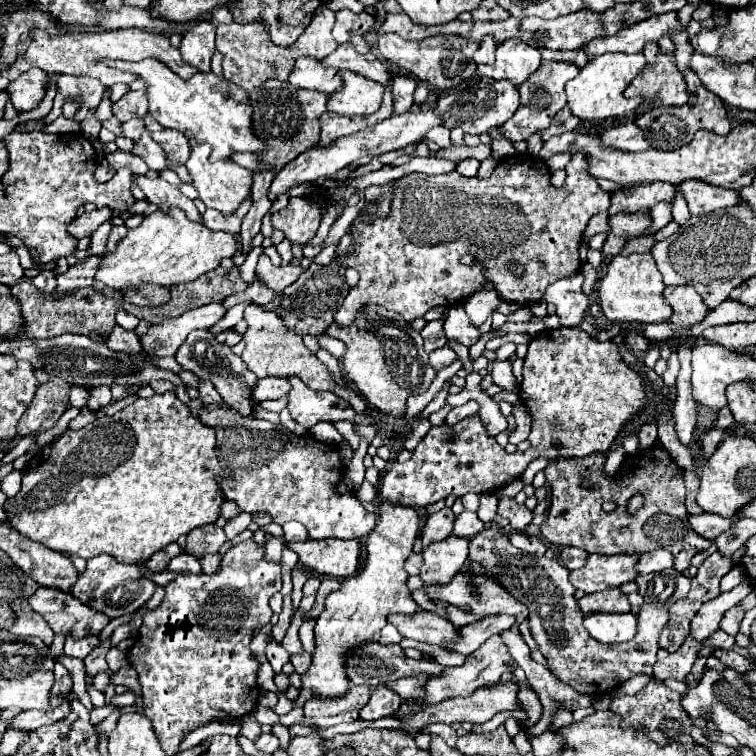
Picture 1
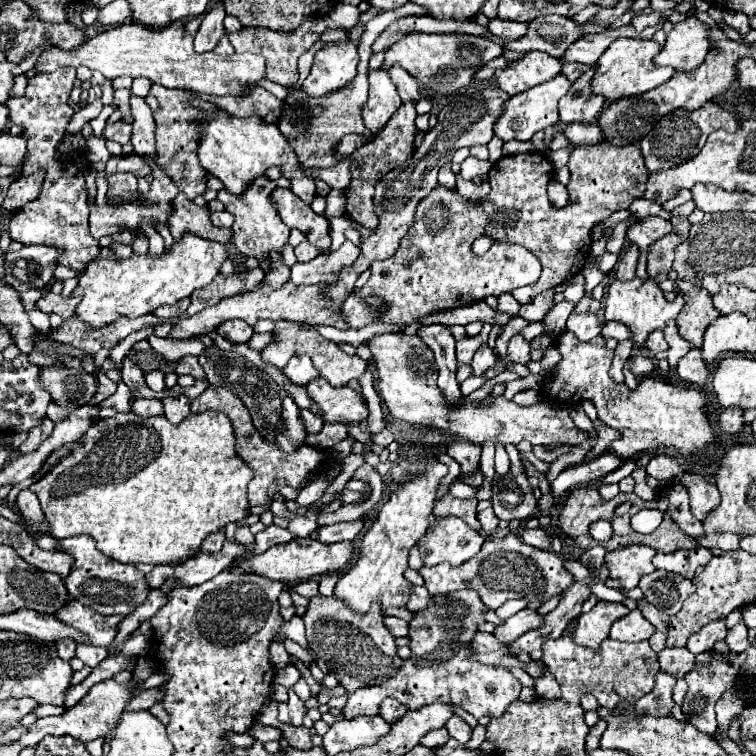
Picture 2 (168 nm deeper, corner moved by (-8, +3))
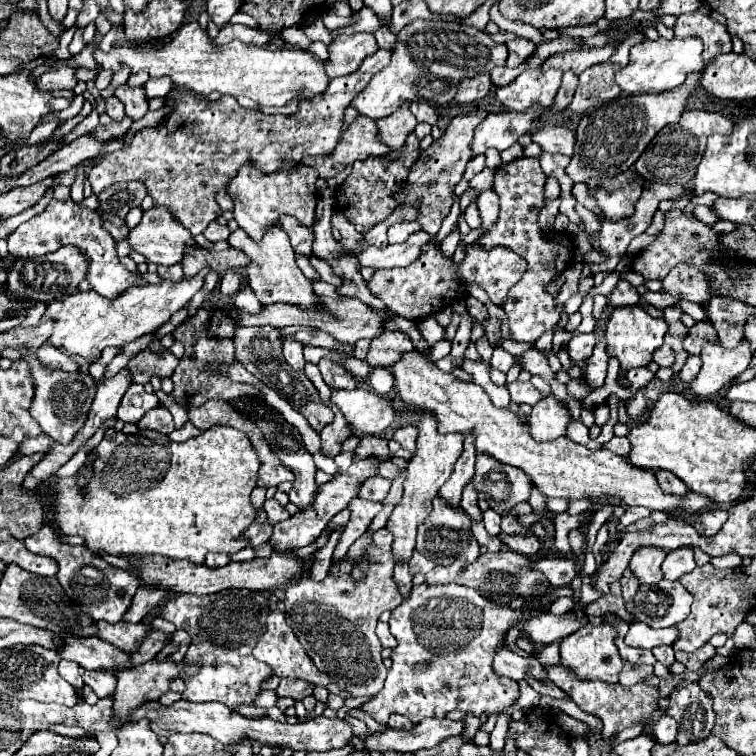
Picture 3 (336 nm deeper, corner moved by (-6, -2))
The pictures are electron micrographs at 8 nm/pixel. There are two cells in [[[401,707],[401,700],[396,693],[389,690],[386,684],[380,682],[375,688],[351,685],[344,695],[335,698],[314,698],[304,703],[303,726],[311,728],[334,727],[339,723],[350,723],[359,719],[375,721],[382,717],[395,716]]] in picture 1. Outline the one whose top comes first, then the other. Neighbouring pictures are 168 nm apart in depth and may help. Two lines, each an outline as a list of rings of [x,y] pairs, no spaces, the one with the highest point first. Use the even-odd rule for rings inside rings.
[[[380,682],[375,688],[372,688],[369,702],[365,703],[361,709],[359,718],[365,721],[375,721],[382,717],[395,716],[400,707],[399,696],[389,690],[386,684]]]
[[[351,685],[340,697],[309,699],[303,707],[303,726],[328,728],[357,721],[361,709],[369,702],[371,692],[370,687]]]

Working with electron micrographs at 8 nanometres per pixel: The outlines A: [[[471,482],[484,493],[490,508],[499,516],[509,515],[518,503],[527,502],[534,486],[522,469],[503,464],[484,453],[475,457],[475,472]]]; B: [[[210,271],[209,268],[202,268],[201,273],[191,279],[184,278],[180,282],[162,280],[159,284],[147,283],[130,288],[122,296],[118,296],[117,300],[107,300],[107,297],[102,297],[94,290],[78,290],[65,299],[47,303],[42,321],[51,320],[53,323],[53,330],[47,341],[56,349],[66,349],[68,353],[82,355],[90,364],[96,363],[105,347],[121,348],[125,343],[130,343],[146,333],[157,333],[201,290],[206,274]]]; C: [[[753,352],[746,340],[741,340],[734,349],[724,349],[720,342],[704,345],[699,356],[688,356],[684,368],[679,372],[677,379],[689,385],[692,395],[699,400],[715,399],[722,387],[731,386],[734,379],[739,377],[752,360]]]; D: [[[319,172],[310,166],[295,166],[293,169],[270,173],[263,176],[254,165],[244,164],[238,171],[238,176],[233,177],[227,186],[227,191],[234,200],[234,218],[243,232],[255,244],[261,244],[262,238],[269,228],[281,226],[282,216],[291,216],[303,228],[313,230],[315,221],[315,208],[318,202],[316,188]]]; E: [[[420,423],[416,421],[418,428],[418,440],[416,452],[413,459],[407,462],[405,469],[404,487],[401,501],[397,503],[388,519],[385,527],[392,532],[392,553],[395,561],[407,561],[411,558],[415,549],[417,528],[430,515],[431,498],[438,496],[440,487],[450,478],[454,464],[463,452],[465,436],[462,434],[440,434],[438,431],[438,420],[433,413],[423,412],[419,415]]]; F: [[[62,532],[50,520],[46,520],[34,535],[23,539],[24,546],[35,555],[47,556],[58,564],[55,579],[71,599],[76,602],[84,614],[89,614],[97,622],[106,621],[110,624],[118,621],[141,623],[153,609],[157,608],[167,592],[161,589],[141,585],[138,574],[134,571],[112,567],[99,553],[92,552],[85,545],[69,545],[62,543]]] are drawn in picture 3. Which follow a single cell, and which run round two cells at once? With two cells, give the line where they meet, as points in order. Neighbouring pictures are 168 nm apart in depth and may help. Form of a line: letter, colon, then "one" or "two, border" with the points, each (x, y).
A: one
B: one
C: two, border (699, 355), (701, 365), (689, 384)
D: one
E: one
F: two, border (140, 584), (131, 602), (121, 620)

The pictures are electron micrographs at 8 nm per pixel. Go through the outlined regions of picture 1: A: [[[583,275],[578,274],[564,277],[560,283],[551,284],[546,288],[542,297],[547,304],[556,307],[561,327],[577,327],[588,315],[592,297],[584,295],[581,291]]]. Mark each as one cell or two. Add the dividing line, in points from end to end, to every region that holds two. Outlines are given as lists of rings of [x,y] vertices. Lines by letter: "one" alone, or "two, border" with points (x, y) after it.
A: one

